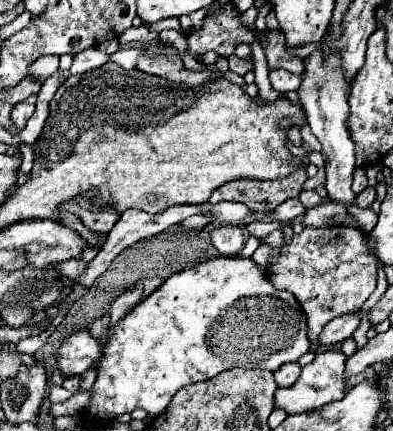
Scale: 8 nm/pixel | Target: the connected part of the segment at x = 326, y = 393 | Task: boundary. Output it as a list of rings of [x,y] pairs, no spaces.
[[[326,351],[322,355],[316,355],[316,359],[306,365],[298,377],[298,381],[288,387],[288,389],[278,389],[274,395],[274,407],[290,413],[306,413],[306,411],[314,411],[316,407],[322,407],[330,401],[342,399],[346,395],[344,389],[344,363],[346,357],[344,353],[336,353],[336,351]]]

